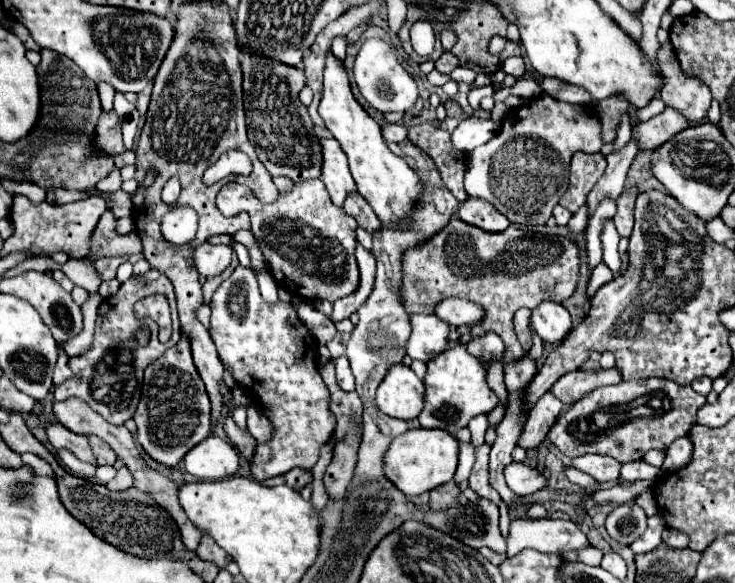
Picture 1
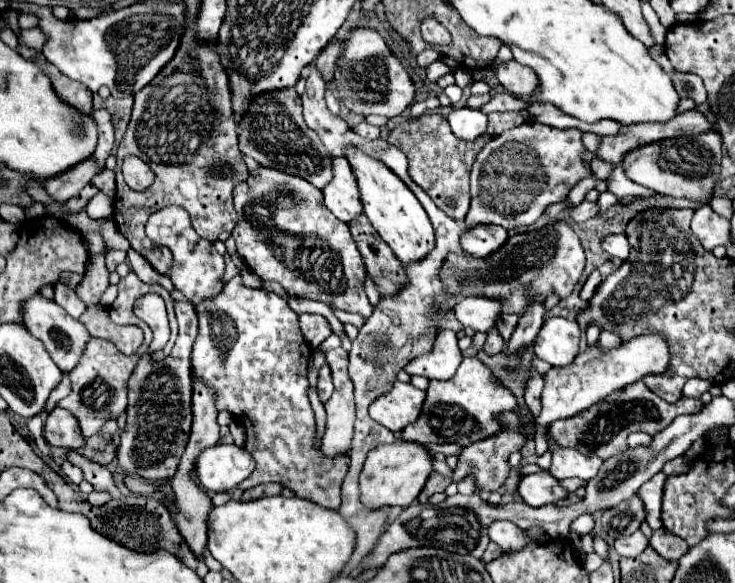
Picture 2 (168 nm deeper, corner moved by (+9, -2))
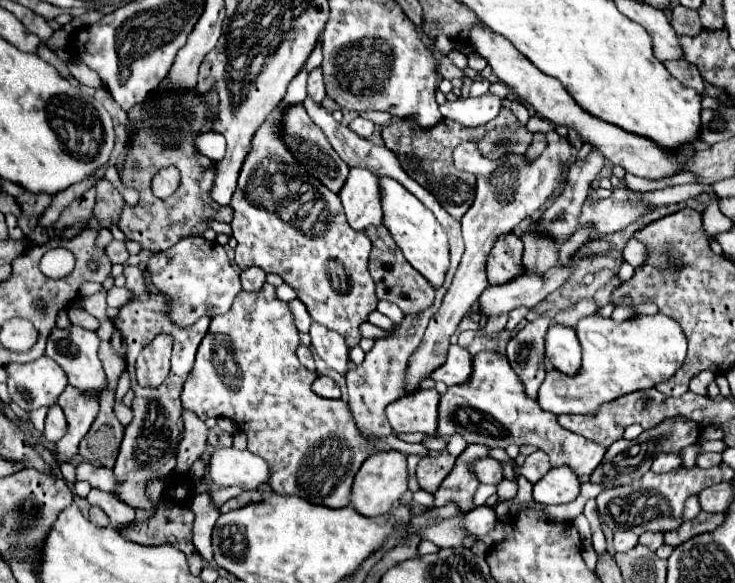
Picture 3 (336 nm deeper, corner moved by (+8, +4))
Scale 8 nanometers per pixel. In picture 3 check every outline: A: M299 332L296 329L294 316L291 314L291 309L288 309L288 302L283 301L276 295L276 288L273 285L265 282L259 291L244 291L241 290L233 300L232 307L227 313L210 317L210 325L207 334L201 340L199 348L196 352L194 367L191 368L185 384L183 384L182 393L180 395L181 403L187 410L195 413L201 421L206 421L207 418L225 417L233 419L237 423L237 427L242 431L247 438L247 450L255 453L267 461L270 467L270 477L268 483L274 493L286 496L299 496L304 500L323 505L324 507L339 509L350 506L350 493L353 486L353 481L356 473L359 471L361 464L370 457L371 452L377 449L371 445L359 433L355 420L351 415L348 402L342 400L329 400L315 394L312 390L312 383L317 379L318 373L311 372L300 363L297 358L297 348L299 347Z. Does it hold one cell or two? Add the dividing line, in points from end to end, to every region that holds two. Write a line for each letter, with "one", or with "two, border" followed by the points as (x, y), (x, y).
A: one

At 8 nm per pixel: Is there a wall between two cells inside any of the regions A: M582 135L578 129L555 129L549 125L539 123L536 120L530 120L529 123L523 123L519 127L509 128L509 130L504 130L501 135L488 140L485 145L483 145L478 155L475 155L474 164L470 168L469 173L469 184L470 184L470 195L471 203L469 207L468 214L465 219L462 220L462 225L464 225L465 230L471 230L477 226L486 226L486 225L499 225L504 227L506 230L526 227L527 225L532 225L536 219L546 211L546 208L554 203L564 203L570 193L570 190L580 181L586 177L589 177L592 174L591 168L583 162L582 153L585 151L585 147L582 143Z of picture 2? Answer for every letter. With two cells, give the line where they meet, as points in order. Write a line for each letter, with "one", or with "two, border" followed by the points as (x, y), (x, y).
A: one

